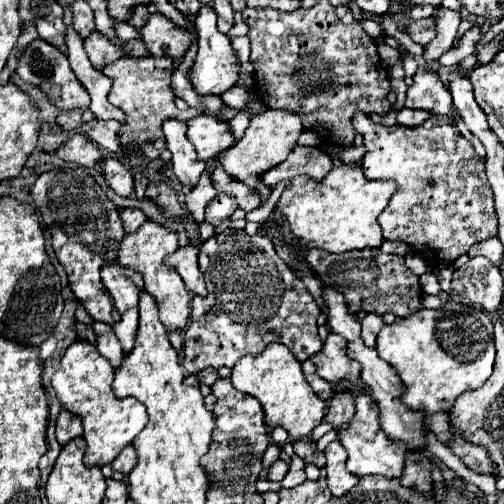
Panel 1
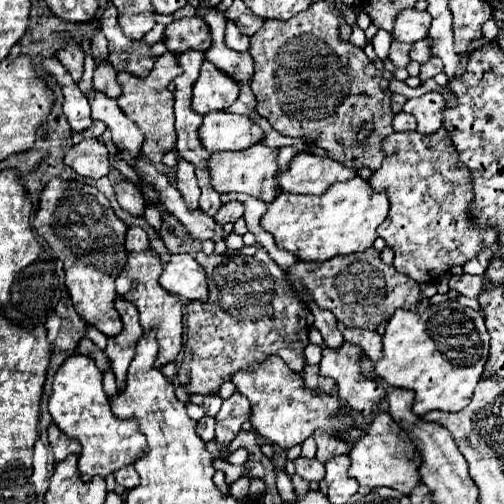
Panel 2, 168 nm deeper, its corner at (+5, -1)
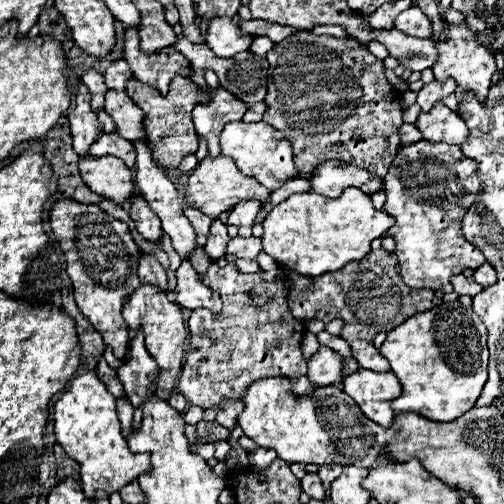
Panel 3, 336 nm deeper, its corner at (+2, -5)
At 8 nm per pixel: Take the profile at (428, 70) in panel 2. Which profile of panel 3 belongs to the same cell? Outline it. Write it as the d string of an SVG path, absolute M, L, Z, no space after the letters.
M430 82L418 92L418 104L422 112L430 112L430 108L434 108L434 104L438 104L442 98L444 98L444 90L440 82Z

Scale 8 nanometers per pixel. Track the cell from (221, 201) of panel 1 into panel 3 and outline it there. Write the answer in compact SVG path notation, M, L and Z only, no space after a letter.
M246 200L242 204L238 204L230 216L228 216L228 224L234 224L234 226L252 226L254 224L254 218L260 210L262 202L260 200Z

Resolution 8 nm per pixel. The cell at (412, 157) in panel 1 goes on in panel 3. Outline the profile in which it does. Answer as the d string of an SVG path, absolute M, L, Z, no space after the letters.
M420 140L396 154L384 178L384 210L396 220L388 234L396 242L394 254L400 262L400 276L410 288L452 292L450 276L466 268L476 270L486 262L482 252L466 242L462 234L462 218L476 200L478 190L480 176L476 164L466 160L458 146Z

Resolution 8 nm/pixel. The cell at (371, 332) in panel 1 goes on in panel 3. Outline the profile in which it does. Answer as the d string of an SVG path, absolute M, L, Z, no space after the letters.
M356 340L350 346L352 346L352 356L358 360L360 368L366 368L366 370L372 370L372 372L386 372L386 370L390 370L388 360L382 360L380 352L374 348L372 342Z

